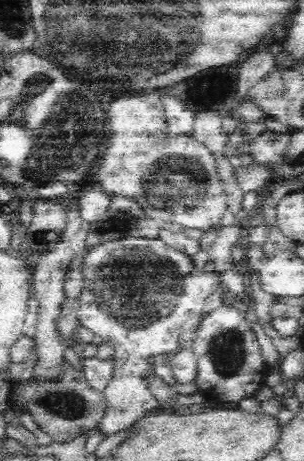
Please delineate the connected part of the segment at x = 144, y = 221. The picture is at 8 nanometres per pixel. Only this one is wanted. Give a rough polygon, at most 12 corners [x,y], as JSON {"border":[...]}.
{"border":[[113,195],[89,224],[87,248],[126,236],[159,238],[135,199]]}

